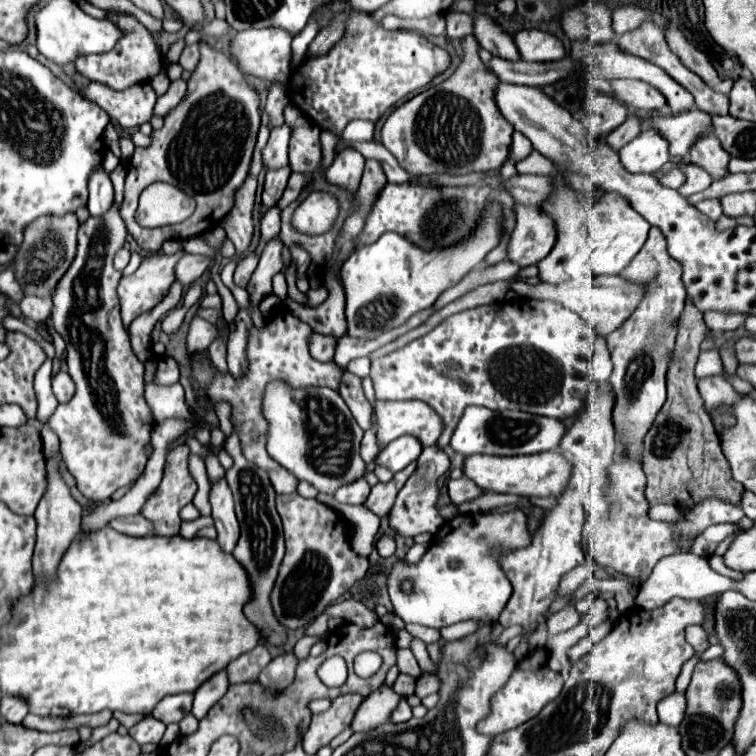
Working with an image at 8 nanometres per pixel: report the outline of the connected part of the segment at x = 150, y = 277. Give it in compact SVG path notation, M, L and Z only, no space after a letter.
M185 252L173 256L153 254L149 260L143 260L141 266L131 276L121 278L117 294L119 294L121 318L125 326L129 326L131 320L141 316L143 312L149 312L165 298L169 286L175 280L175 272L173 272L175 260L183 254Z

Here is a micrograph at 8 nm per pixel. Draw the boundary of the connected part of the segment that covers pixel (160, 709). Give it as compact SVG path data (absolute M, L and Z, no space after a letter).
M185 692L185 694L173 694L163 698L155 710L151 712L153 718L161 720L163 724L171 724L171 722L181 722L183 716L191 710L191 702L193 702L193 692Z

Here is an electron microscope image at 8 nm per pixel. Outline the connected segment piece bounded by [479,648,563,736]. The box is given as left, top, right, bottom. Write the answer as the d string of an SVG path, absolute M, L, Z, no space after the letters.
M535 650L531 652L527 658L523 658L515 672L511 674L509 684L505 684L493 698L491 698L491 716L487 716L487 720L483 720L483 724L479 726L481 732L487 732L491 736L497 736L511 728L517 728L521 724L525 724L527 720L535 718L551 700L555 700L563 688L563 678L557 672L551 672L547 666L547 658L545 658L547 650Z

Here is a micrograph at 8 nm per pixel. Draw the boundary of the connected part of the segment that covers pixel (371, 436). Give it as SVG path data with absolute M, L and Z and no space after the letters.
M365 432L363 436L363 442L361 442L361 458L365 464L371 464L379 454L379 446L377 446L377 440L375 440L375 432Z

